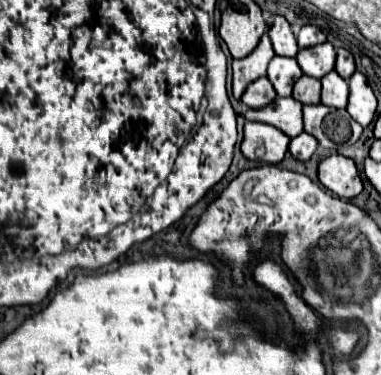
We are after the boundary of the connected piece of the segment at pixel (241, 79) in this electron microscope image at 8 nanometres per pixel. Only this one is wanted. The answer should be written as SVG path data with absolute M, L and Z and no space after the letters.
M265 33L259 41L259 45L243 59L233 59L233 97L239 99L245 91L245 87L263 77L265 71L267 71L267 65L269 65L269 59L273 59L275 51L271 47L271 41L269 41L269 35Z

